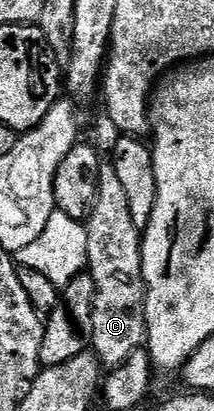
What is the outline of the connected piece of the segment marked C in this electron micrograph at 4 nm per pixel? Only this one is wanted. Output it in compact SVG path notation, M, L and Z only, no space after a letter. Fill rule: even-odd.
M103 164L99 167L99 187L97 200L91 209L90 218L86 219L87 227L87 264L86 269L95 285L95 307L93 308L93 332L90 349L104 367L114 368L125 364L131 354L136 353L147 341L147 287L143 284L143 243L141 231L133 224L129 212L129 196L117 177L115 167Z

